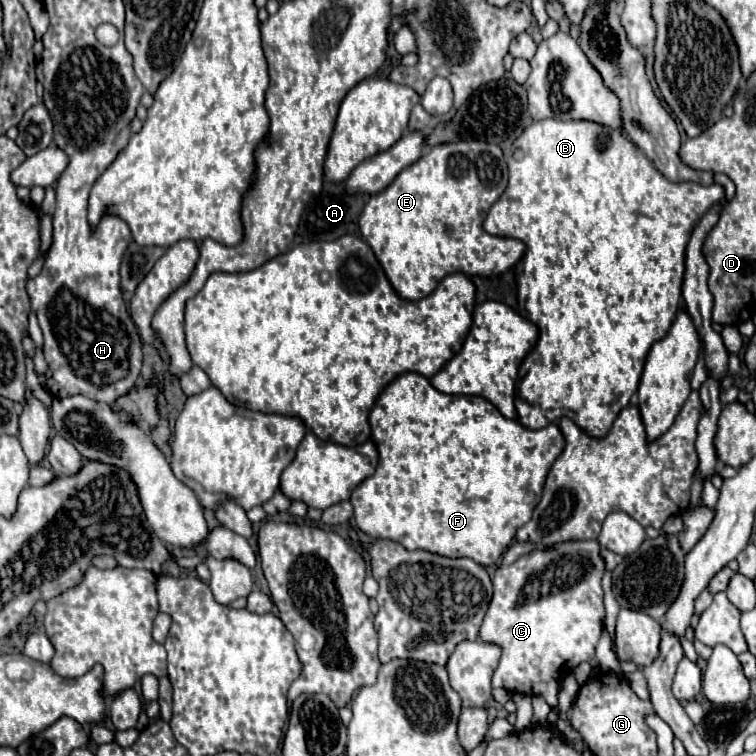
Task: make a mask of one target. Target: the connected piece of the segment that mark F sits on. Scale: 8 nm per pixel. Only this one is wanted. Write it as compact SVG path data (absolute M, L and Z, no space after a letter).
M403 373L391 385L385 387L385 391L379 395L375 407L371 409L369 425L371 425L371 441L375 443L375 447L379 451L379 465L377 465L375 473L371 477L367 477L351 493L353 517L355 517L357 529L361 529L365 535L369 535L373 539L397 541L409 551L423 549L423 551L429 551L429 553L435 553L441 557L469 557L483 567L495 565L501 559L501 555L507 551L507 547L511 545L515 531L531 519L531 513L537 505L537 497L541 497L541 489L543 489L545 477L549 473L549 467L553 465L557 455L563 451L563 435L555 423L551 423L543 429L537 429L537 431L523 429L523 425L519 425L515 419L505 419L487 399L477 397L477 395L445 395L445 393L437 391L429 383L429 379L419 373Z

